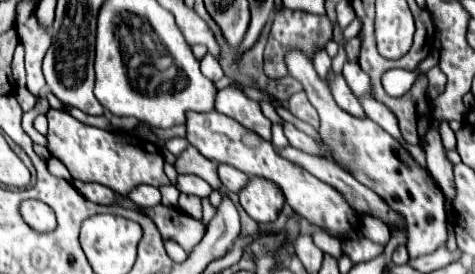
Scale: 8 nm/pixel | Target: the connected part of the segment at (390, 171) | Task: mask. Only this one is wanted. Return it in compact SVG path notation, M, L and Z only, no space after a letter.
M290 51L286 55L286 65L290 69L290 75L302 81L310 103L316 107L320 115L318 133L332 147L336 163L344 167L348 173L352 173L360 183L376 191L392 207L392 211L400 211L400 215L404 215L408 229L406 247L410 251L410 257L432 253L438 247L442 247L448 239L446 233L448 217L444 209L446 199L438 183L432 179L432 175L428 175L426 167L418 165L412 159L412 155L378 123L370 119L358 119L354 115L348 115L344 109L340 109L338 103L332 99L330 87L318 77L314 65L306 59L304 53Z

